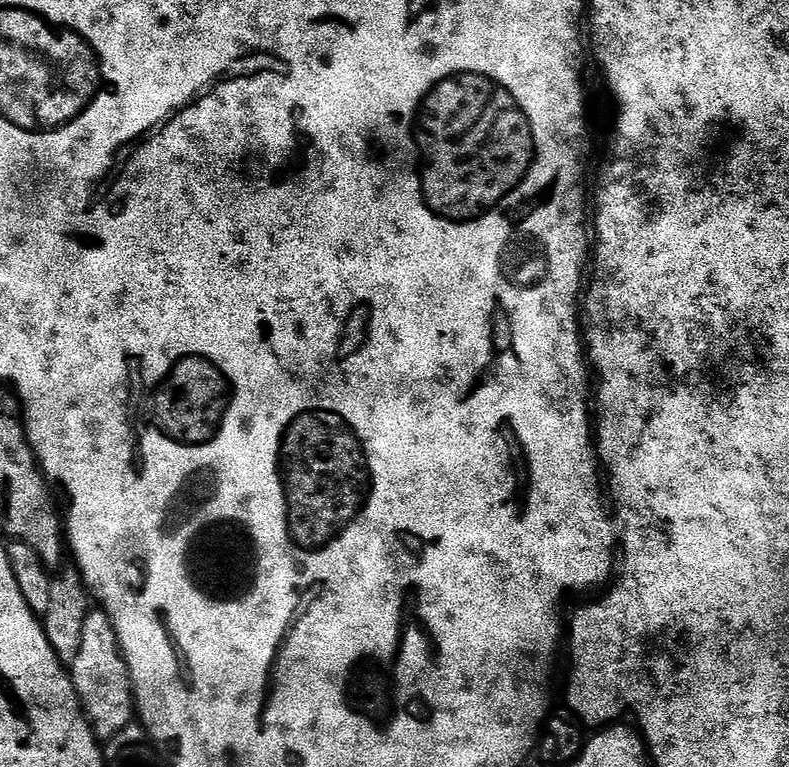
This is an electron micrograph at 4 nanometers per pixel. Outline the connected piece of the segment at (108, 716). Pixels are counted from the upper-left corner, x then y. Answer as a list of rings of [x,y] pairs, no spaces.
[[[102,610],[89,611],[82,626],[82,647],[78,650],[78,658],[70,666],[70,675],[80,706],[88,717],[88,723],[101,742],[110,742],[126,726],[134,720],[134,693],[132,679],[128,673],[128,663],[118,642],[118,634],[110,622],[110,618]]]

